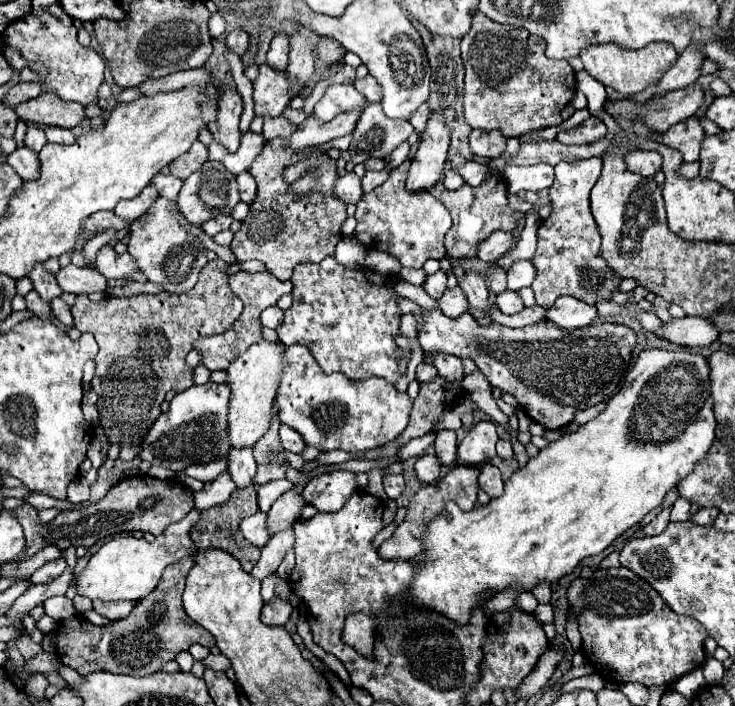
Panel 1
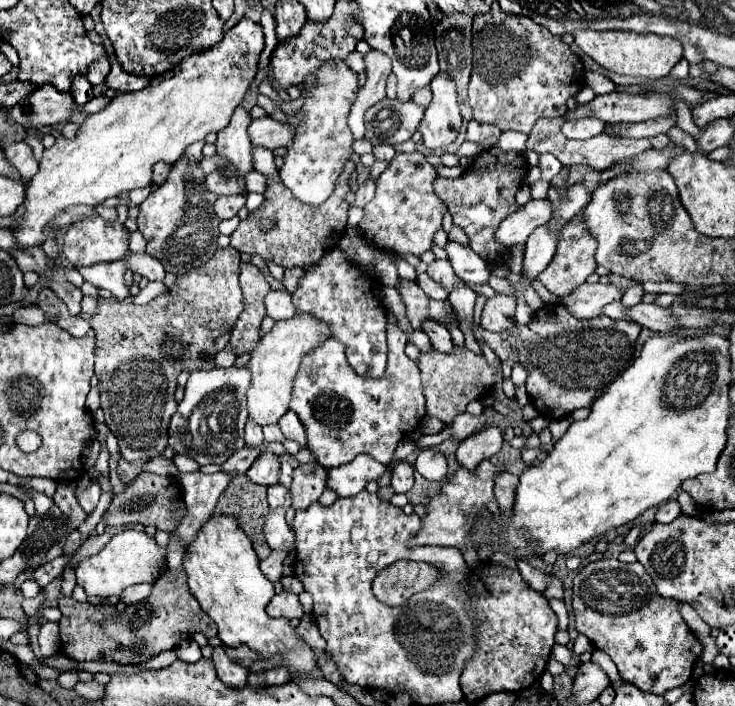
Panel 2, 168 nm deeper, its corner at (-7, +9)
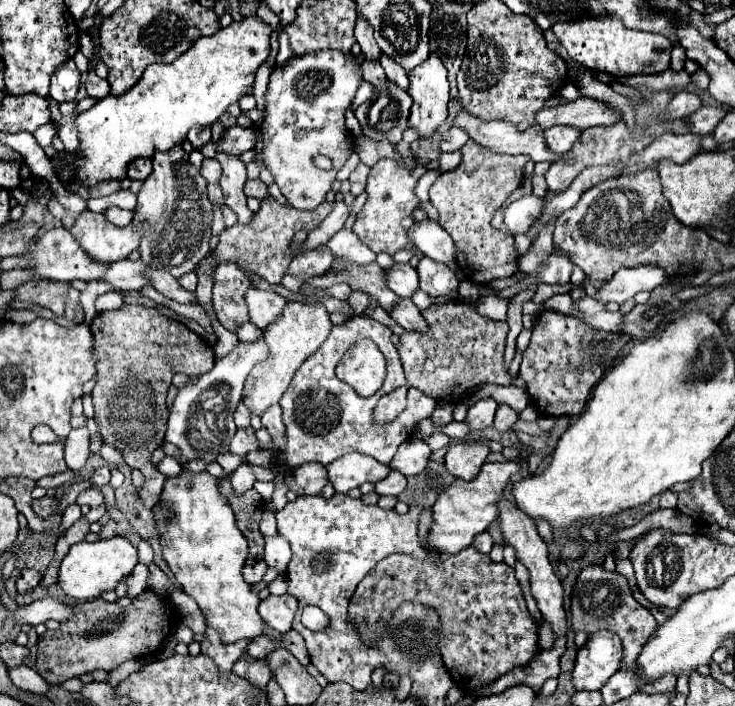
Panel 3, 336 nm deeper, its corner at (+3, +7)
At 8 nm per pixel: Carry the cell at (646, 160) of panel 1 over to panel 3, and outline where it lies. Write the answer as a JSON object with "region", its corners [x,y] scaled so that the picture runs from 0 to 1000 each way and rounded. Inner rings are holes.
{"region":[[[626,157],[618,169],[618,177],[629,180],[642,200],[650,205],[672,214],[672,217],[691,217],[691,220],[718,220],[727,231],[746,228],[756,231],[767,220],[756,220],[743,208],[740,186],[732,177],[724,177],[716,186],[699,183],[691,171],[656,171],[634,157]]]}

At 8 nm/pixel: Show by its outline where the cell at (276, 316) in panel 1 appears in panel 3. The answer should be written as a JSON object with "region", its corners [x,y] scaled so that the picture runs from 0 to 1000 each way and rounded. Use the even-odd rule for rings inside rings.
{"region":[[[340,407],[335,412],[332,424],[337,432],[340,458],[346,458],[354,466],[367,460],[367,455],[373,455],[384,443],[386,432],[392,429],[384,418],[378,418],[373,412],[356,412],[356,409],[346,409],[346,407]]]}

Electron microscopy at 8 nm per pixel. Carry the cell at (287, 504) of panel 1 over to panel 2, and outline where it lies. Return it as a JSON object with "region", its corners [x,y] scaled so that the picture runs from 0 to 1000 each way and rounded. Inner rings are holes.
{"region":[[[433,656],[405,659],[395,687],[395,704],[400,721],[416,721],[444,693],[444,664]]]}

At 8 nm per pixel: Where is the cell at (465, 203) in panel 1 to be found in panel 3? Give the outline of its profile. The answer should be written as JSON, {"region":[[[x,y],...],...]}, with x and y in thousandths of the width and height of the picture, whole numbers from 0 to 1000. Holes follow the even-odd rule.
{"region":[[[637,200],[629,211],[629,231],[610,245],[601,245],[588,268],[585,288],[596,296],[596,316],[612,330],[620,350],[620,370],[631,390],[653,404],[664,404],[672,395],[694,392],[705,384],[705,356],[699,336],[669,322],[672,302],[683,288],[710,262],[713,234],[718,222],[710,220],[680,220]]]}

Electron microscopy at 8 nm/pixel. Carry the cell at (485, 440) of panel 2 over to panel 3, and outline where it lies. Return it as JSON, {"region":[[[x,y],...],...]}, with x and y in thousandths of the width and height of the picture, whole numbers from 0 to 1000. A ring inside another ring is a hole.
{"region":[[[623,627],[612,630],[607,642],[607,664],[626,678],[642,681],[653,661],[659,659],[667,636],[661,630],[639,630],[639,627]]]}

